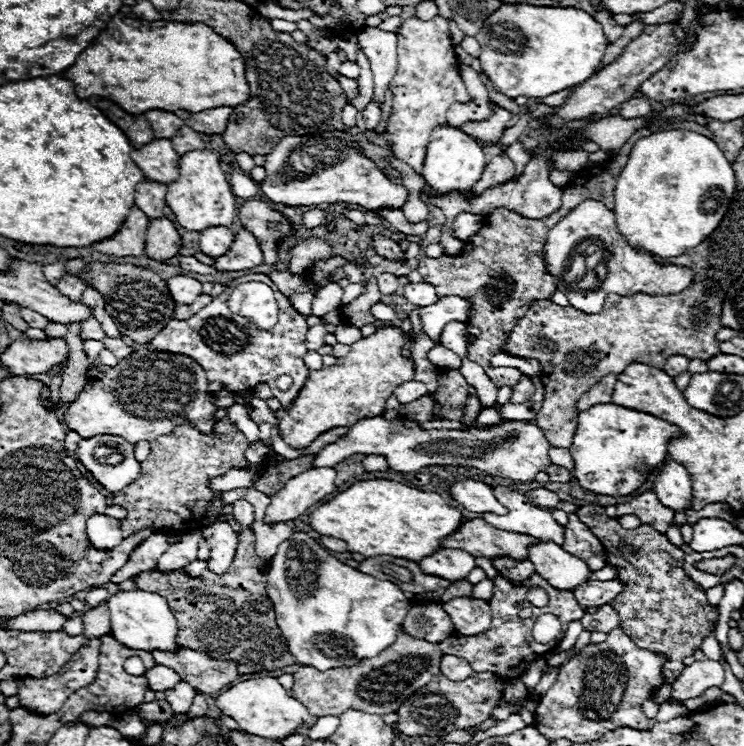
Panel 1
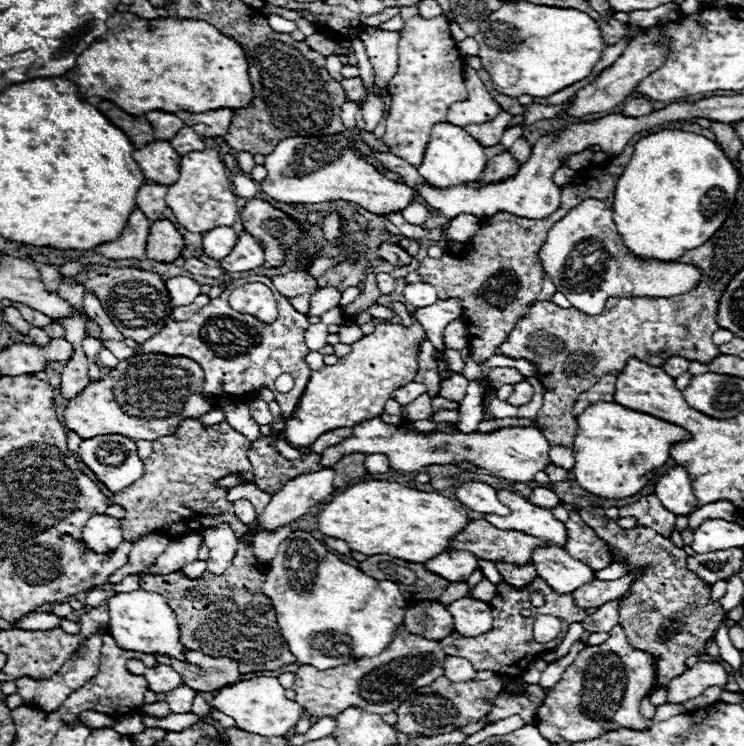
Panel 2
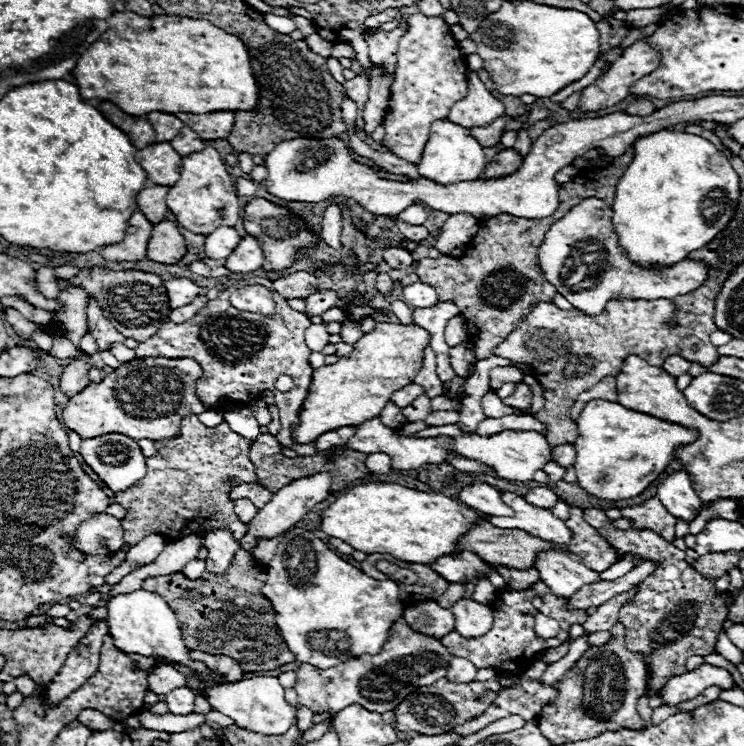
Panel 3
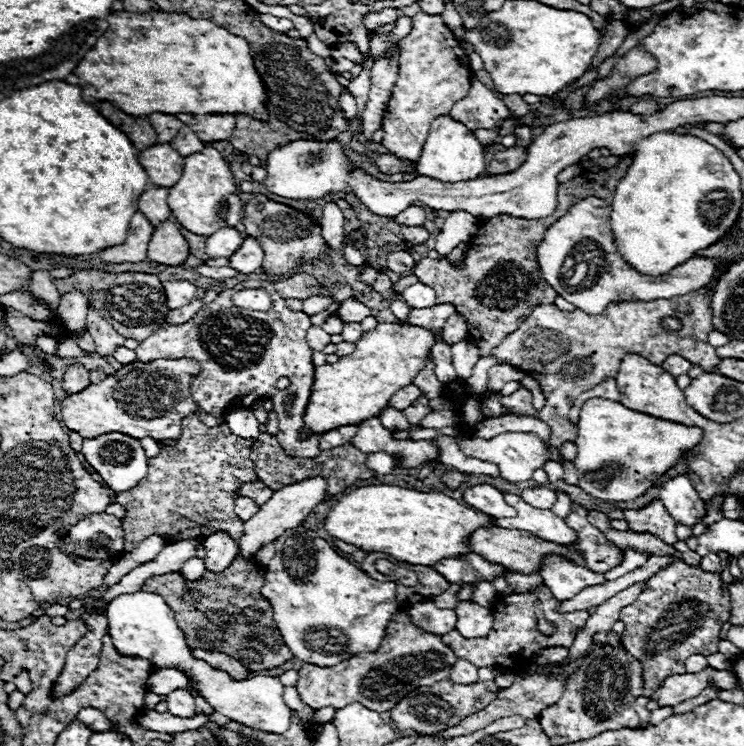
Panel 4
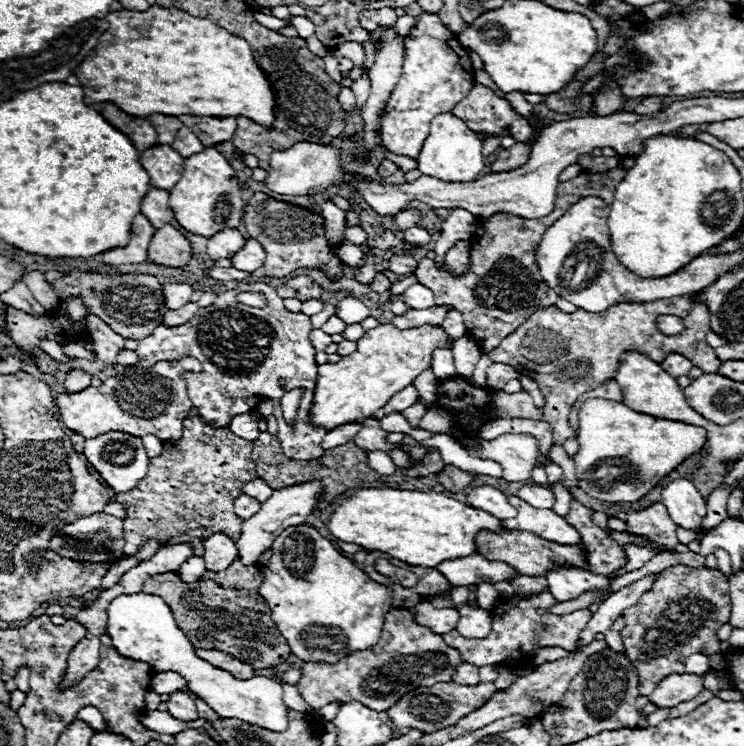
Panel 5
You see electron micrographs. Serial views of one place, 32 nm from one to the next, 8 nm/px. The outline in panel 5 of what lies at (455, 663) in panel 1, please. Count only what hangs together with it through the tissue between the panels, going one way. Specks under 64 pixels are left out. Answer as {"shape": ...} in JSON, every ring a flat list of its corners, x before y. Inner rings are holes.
{"shape":[[464,662,464,664,460,664,460,666,456,668,456,674,452,676,452,680,458,682,458,684,470,684,470,686,474,686,474,684,480,682,480,678,478,678,478,668,472,666,472,664,468,664,468,662]]}

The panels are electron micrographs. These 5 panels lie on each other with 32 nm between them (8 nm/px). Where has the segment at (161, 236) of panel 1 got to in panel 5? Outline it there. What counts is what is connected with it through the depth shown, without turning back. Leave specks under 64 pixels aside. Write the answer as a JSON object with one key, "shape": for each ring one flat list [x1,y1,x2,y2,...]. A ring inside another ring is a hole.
{"shape":[[166,224,156,230,150,242,148,262,166,268,184,268,190,262,190,258,192,246,174,226]]}

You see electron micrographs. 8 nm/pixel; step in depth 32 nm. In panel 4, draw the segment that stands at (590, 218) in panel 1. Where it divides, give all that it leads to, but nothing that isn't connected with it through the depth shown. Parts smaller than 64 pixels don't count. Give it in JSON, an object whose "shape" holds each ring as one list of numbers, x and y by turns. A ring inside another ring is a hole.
{"shape":[[584,198,574,204,560,220,556,220,544,234,544,242,538,246,536,258,542,270,542,276,558,296,572,302,576,308,586,310,588,314,600,314,610,302,622,300,660,300,684,296,688,292,700,290,712,282,716,270,720,268,716,260,710,258,692,258,686,264,674,268,664,276,642,276,630,268,622,256,616,252,614,236,610,230,610,206,600,198],[578,258,576,266,564,272,566,260]]}

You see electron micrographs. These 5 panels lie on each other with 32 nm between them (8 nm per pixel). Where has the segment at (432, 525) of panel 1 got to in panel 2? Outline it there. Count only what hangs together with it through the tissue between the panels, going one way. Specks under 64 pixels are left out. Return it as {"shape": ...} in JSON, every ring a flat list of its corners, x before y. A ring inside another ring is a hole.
{"shape":[[370,480,338,494,324,510,318,512,316,528,326,536,344,540,354,552,362,552,366,556,390,554,406,562,422,564,446,550,452,550,450,542,456,534,466,530,472,520,474,518,466,506,438,492,420,492,396,482]]}

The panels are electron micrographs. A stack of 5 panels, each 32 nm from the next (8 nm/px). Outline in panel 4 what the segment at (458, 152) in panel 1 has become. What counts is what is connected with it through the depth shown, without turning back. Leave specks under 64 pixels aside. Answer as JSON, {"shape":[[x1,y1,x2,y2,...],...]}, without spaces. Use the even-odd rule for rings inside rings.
{"shape":[[448,114,436,118,430,124,430,134,416,164,416,170,422,176,430,176,442,182,466,182,478,178,486,168,484,162,484,146,474,138,474,132,462,126,462,122,454,122]]}

